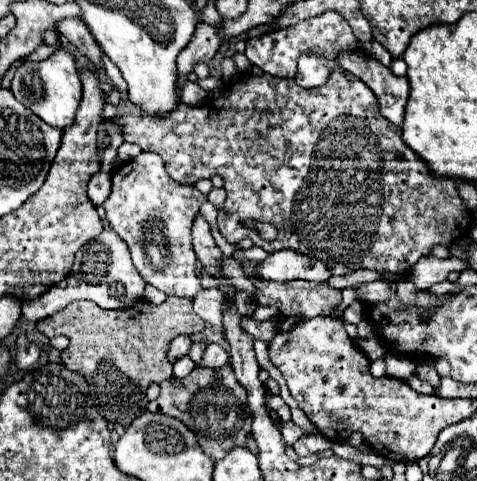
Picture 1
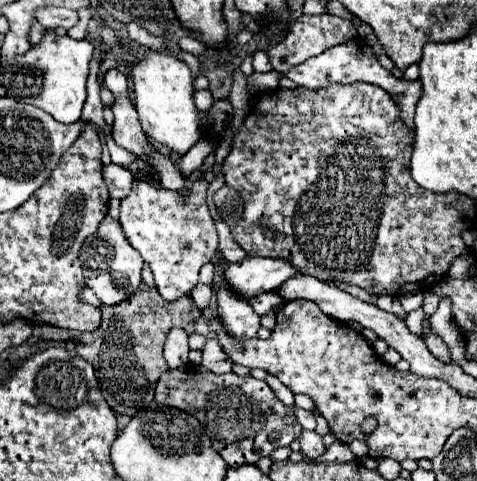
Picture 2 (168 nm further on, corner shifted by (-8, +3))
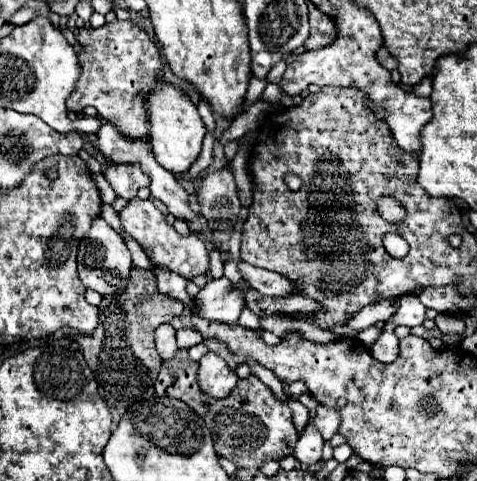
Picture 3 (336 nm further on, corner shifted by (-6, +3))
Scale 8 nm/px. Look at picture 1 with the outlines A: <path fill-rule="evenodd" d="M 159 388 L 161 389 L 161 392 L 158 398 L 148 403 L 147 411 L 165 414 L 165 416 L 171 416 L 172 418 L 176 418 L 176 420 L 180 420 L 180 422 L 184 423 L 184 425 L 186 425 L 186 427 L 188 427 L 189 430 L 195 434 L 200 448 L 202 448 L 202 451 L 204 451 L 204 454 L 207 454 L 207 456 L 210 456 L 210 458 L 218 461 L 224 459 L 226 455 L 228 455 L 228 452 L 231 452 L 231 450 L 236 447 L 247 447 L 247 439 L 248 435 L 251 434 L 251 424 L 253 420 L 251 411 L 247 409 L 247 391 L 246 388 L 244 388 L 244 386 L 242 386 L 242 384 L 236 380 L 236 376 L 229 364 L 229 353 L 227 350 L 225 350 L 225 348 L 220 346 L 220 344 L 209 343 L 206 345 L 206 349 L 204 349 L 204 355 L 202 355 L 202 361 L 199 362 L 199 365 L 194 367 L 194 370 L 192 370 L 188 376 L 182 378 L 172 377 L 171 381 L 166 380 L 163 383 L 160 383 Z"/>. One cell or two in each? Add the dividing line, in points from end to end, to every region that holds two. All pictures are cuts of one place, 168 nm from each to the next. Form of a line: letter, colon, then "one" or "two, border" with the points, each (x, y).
A: two, border (228, 364), (225, 363), (219, 368), (199, 365)

